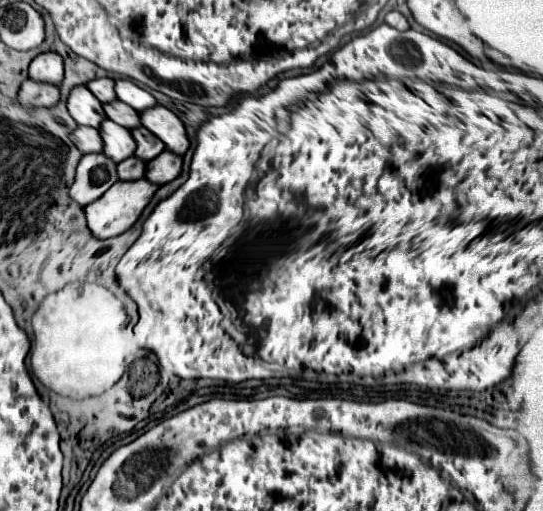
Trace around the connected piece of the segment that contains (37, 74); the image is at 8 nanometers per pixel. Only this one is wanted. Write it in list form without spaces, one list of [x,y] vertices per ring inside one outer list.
[[[45,52],[35,56],[29,66],[29,78],[35,82],[59,86],[63,80],[63,58],[55,52]]]

